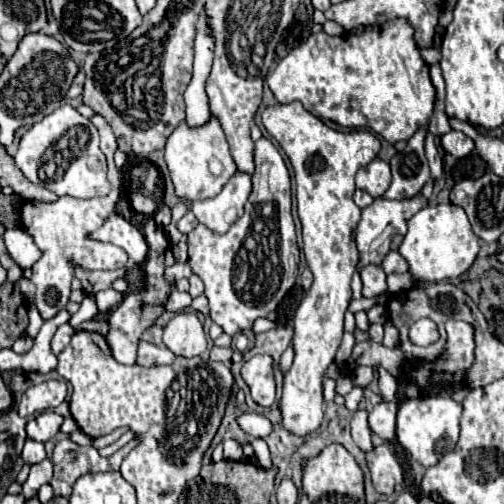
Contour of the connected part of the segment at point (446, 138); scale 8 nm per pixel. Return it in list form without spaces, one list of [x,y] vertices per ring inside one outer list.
[[[450,130],[448,134],[444,134],[440,138],[440,144],[454,158],[464,158],[474,150],[474,142],[468,136],[464,136],[462,132],[458,132],[458,130]]]

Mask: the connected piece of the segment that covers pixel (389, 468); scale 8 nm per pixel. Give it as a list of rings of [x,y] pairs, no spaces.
[[[388,442],[374,446],[374,450],[366,452],[366,462],[372,474],[372,484],[380,494],[392,494],[394,486],[402,482],[404,472],[394,454],[394,448]]]

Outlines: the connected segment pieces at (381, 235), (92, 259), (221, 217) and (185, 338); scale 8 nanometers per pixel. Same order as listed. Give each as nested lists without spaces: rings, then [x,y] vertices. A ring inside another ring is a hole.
[[[428,182],[414,198],[410,200],[388,200],[388,198],[376,198],[368,208],[362,210],[362,218],[358,222],[356,228],[356,244],[360,250],[360,262],[358,262],[358,270],[352,278],[352,292],[354,298],[362,296],[362,282],[360,282],[360,270],[368,264],[380,264],[384,260],[384,256],[390,252],[390,242],[396,234],[404,234],[406,232],[406,222],[408,218],[412,218],[420,208],[424,208],[428,204],[432,196],[432,182]]]
[[[94,114],[90,122],[100,132],[100,150],[104,152],[108,160],[108,180],[112,184],[112,192],[106,198],[98,200],[78,200],[78,198],[58,198],[56,202],[36,202],[36,200],[24,200],[20,204],[20,228],[24,228],[36,242],[36,246],[42,250],[42,258],[32,266],[32,284],[36,286],[36,308],[40,310],[42,318],[48,320],[60,312],[66,302],[66,288],[70,288],[70,282],[74,278],[74,264],[78,264],[84,270],[116,270],[122,268],[128,260],[126,252],[114,244],[96,242],[90,236],[92,230],[100,228],[108,216],[114,212],[118,196],[120,196],[120,170],[114,166],[114,152],[116,152],[116,138],[112,134],[112,128],[108,122]]]
[[[238,170],[218,196],[192,204],[192,212],[210,230],[224,234],[242,216],[242,208],[250,192],[252,192],[252,176],[248,172]]]
[[[178,312],[170,318],[162,334],[164,344],[184,358],[200,356],[206,350],[206,334],[202,322],[192,312]]]

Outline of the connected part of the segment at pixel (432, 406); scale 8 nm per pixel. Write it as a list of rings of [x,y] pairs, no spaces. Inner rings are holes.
[[[424,396],[416,400],[406,400],[398,408],[396,440],[400,446],[422,466],[434,466],[446,452],[452,452],[458,442],[462,406],[450,396]]]

